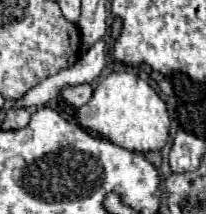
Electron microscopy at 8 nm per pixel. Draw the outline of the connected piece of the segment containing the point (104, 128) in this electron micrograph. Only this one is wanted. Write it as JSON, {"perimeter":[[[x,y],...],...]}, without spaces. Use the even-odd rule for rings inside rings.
{"perimeter":[[[110,73],[106,79],[102,79],[96,85],[90,103],[78,109],[78,121],[84,129],[90,129],[130,151],[142,153],[160,151],[170,135],[170,117],[166,103],[144,79],[132,73]]]}

